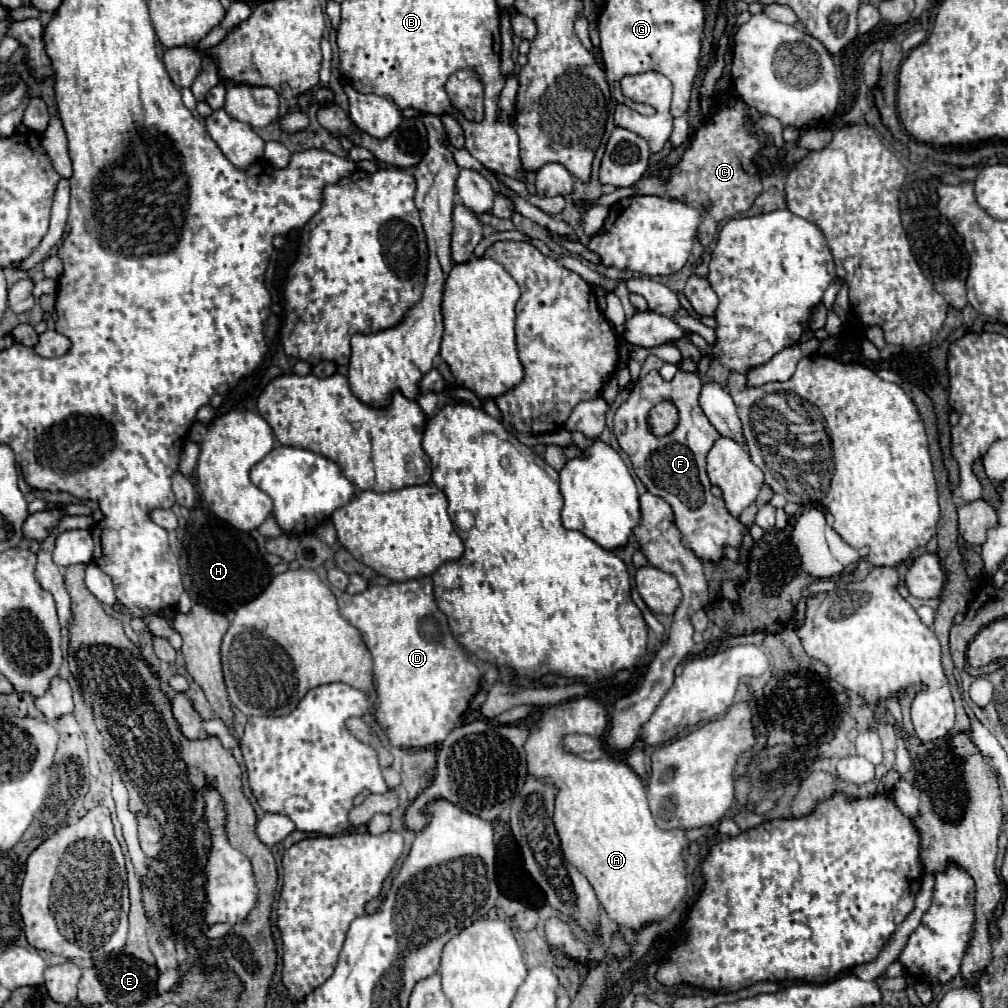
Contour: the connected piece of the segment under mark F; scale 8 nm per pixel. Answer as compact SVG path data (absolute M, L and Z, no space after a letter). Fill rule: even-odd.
M681 367L671 381L665 381L659 371L651 371L631 389L629 399L617 409L613 423L615 437L621 449L629 455L635 475L649 493L665 499L671 505L675 525L683 533L683 543L691 547L697 557L717 561L723 555L725 545L739 547L743 525L727 513L723 499L717 499L711 493L711 481L705 473L705 453L709 453L719 433L699 407L699 391L701 379L695 373L683 371ZM663 401L671 401L679 409L679 425L671 433L655 437L649 427L649 411ZM707 527L711 527L709 533L705 533Z

